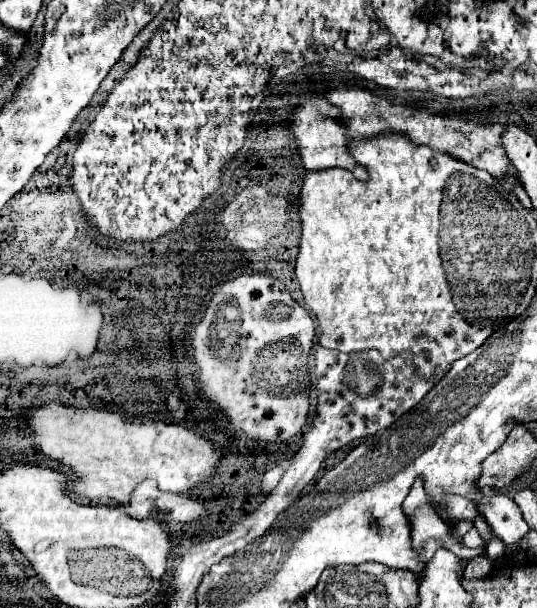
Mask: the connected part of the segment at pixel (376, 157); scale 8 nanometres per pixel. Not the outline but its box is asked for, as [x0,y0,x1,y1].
[296,132,496,378]

